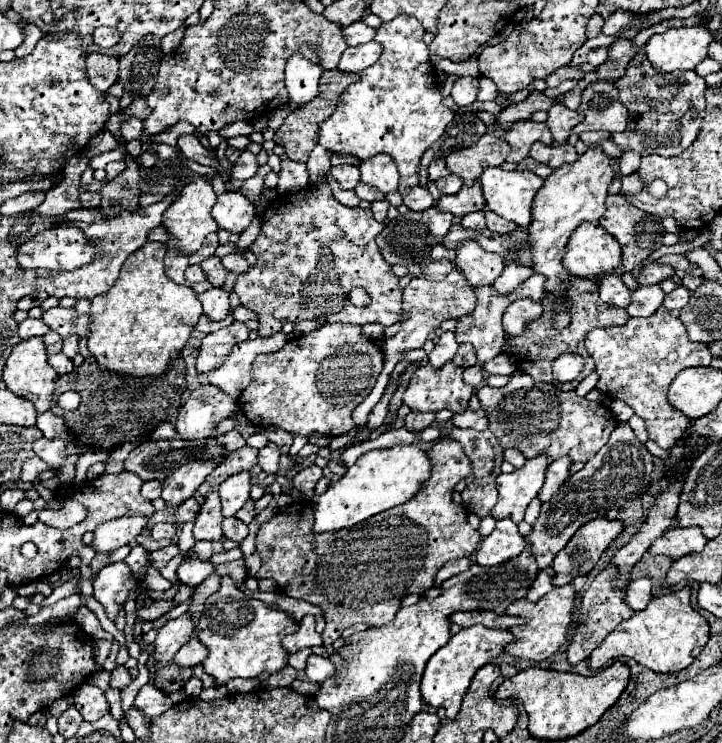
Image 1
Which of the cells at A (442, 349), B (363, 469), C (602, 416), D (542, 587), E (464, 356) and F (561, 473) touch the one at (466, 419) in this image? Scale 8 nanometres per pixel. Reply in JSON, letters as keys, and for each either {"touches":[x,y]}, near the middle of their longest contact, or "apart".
{"A":"apart","B":"apart","C":{"touches":[483,409]},"D":"apart","E":"apart","F":"apart"}

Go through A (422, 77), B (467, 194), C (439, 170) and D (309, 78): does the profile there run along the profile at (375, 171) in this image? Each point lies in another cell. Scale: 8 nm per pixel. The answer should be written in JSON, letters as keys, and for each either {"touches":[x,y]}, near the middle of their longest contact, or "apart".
{"A":{"touches":[392,160]},"B":"apart","C":"apart","D":"apart"}

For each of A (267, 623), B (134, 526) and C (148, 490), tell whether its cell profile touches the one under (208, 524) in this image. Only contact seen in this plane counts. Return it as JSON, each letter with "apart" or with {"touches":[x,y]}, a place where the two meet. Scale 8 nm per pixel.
{"A":"apart","B":"apart","C":"apart"}

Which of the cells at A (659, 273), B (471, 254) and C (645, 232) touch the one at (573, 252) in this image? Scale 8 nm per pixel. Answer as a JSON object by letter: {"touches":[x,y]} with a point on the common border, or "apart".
{"A":"apart","B":"apart","C":{"touches":[615,239]}}

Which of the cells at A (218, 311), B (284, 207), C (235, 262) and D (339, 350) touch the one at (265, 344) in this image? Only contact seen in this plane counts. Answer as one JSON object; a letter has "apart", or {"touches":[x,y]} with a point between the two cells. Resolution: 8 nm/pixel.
{"A":"apart","B":{"touches":[270,335]},"C":"apart","D":{"touches":[253,362]}}

